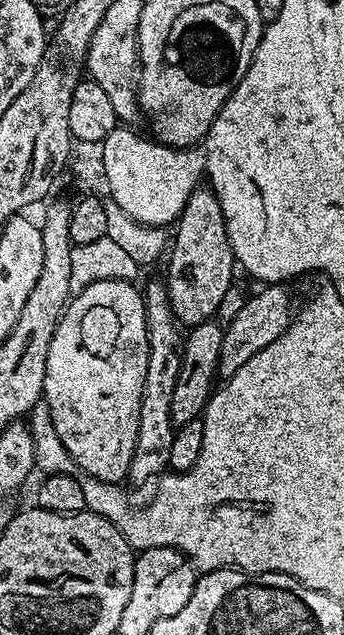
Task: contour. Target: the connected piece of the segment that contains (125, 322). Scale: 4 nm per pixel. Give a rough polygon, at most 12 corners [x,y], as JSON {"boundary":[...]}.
{"boundary":[[141,289],[69,299],[43,403],[85,476],[130,470],[148,369]]}

